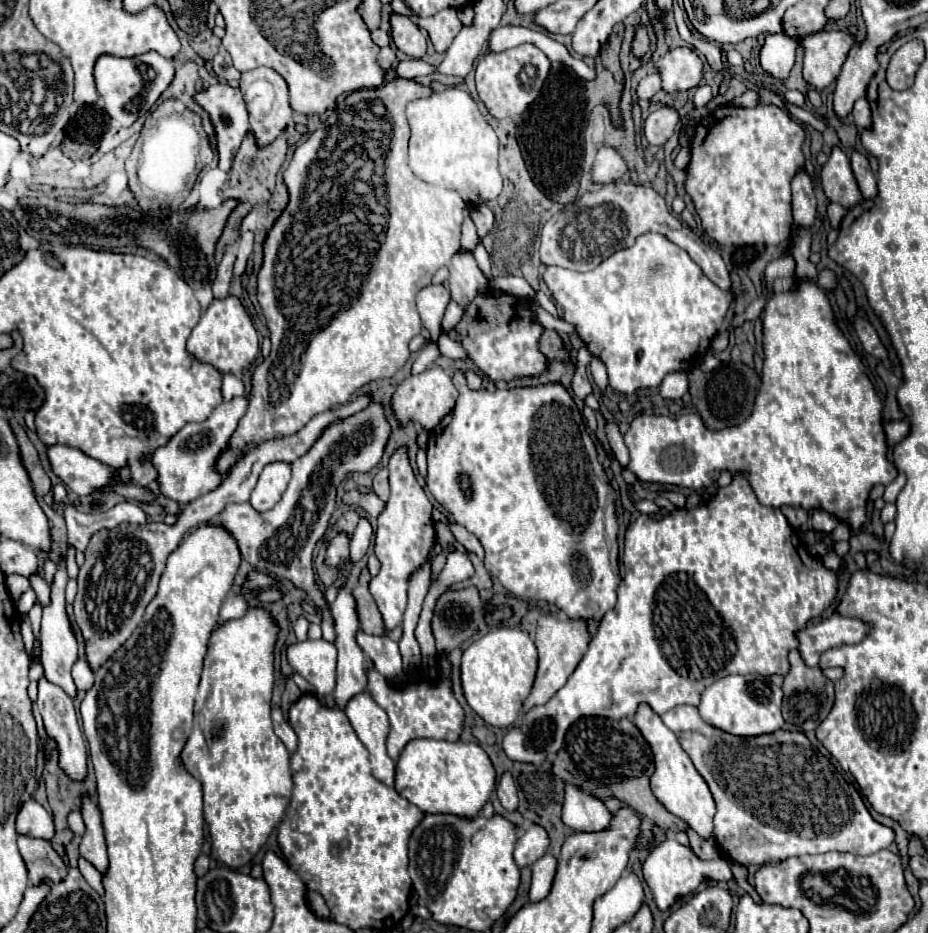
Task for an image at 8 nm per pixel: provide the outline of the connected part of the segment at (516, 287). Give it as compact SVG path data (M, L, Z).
M494 275L494 277L490 277L490 281L492 281L492 287L498 287L498 289L502 289L506 293L522 297L526 301L534 299L534 289L522 277L516 277L516 275Z

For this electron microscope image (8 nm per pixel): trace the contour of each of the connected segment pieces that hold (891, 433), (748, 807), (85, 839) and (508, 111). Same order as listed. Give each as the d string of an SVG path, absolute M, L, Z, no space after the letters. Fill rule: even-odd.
M906 419L884 421L884 433L886 433L888 445L898 445L910 433L910 423Z
M680 705L660 715L664 725L674 731L678 743L692 759L698 773L708 783L714 801L716 817L714 831L716 841L724 855L730 855L742 865L776 863L788 857L800 857L806 853L828 853L828 851L854 851L856 855L872 855L880 849L888 849L896 833L892 827L878 823L866 809L860 793L854 785L840 777L838 769L808 741L802 731L774 731L758 737L738 737L718 727L708 725L694 705ZM782 747L790 747L788 763L782 761Z
M82 793L82 807L80 807L82 819L84 819L84 835L80 841L80 855L86 857L98 871L104 871L108 865L106 861L106 843L104 843L104 831L102 831L102 817L98 803L88 795Z
M524 43L502 53L488 53L482 61L478 61L474 71L476 71L476 89L480 101L486 105L488 113L494 119L506 119L524 113L526 107L540 95L540 89L550 73L550 61L536 45ZM526 69L528 71L532 69L528 81L522 79L522 73L526 73Z

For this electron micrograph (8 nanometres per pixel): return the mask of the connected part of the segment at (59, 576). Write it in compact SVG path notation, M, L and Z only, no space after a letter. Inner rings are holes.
M66 557L60 559L56 575L50 583L50 603L44 605L42 609L42 627L40 627L40 647L42 647L42 667L44 667L44 675L50 683L56 683L58 687L62 687L70 697L76 695L76 685L70 677L70 669L78 657L78 639L72 633L70 627L70 619L66 615L66 603L64 603L64 589L68 583L68 575L66 575Z

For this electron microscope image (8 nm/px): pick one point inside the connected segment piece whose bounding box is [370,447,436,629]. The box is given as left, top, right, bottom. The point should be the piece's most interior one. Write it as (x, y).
(405, 536)

